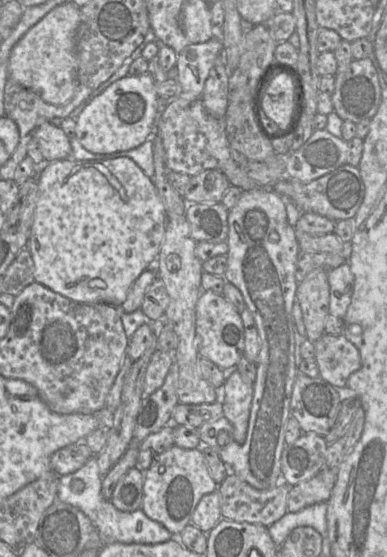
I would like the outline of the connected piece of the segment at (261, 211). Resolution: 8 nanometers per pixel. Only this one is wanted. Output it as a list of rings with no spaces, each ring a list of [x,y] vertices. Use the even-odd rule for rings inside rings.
[[[272,189],[244,191],[229,211],[227,243],[227,269],[223,276],[240,290],[254,317],[260,339],[257,374],[245,441],[231,440],[225,446],[219,445],[217,438],[222,430],[233,433],[232,424],[224,416],[199,426],[199,436],[202,444],[218,453],[229,472],[252,487],[264,490],[284,482],[281,456],[286,445],[286,424],[291,416],[292,389],[298,374],[292,310],[298,286],[295,270],[300,248],[296,231],[287,219],[285,198]]]

